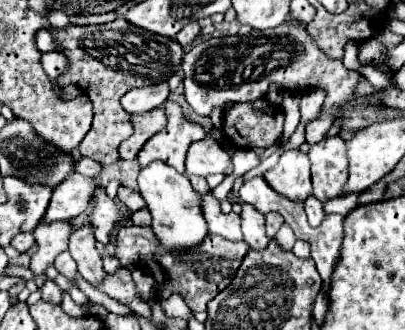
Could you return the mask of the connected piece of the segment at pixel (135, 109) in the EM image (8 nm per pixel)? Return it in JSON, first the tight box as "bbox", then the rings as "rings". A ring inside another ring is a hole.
{"bbox":[122,82,170,114],"rings":[[[160,82],[156,86],[148,86],[148,88],[134,88],[122,98],[122,106],[130,114],[142,114],[142,112],[162,106],[166,102],[168,94],[170,94],[168,82]]]}

